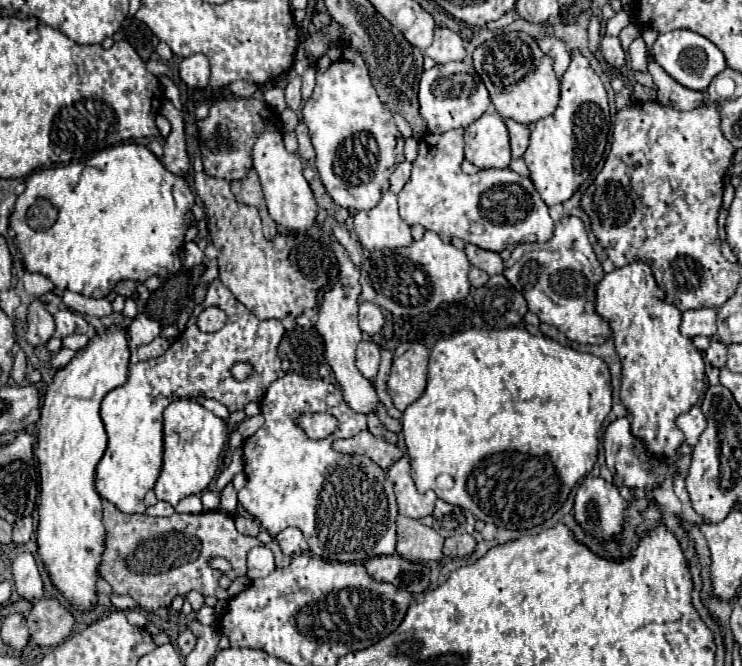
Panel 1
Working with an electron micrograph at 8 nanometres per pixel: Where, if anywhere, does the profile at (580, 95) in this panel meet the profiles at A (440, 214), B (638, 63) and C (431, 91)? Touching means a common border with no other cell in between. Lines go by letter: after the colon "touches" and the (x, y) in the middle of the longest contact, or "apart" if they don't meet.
A: touches (537, 192)
B: apart
C: apart

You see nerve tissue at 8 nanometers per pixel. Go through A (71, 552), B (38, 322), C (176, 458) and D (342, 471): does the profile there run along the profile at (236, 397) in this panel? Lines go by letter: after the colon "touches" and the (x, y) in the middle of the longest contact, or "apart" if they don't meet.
A: touches (105, 430)
B: apart
C: touches (162, 434)
D: touches (269, 384)

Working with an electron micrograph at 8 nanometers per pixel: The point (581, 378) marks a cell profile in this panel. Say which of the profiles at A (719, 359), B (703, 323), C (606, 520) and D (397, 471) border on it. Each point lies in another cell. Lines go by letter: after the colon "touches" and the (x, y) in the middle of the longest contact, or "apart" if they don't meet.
A: apart
B: apart
C: touches (582, 479)
D: touches (414, 481)

